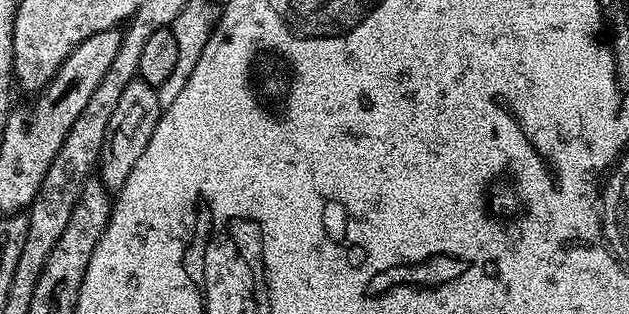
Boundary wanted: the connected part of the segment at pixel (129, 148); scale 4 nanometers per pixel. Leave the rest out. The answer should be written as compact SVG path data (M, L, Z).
M140 77L133 79L131 85L123 89L115 105L115 113L111 113L111 121L107 121L105 148L101 150L99 160L99 178L106 191L116 193L121 190L131 169L135 169L139 157L143 157L143 149L147 149L151 133L155 133L155 125L161 119L162 110L156 86L145 83Z

